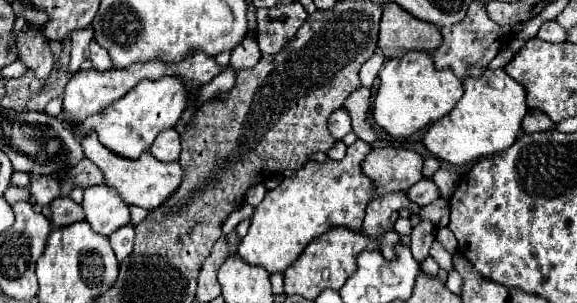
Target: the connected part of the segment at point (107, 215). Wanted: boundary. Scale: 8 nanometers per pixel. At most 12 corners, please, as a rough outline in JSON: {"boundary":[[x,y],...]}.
{"boundary":[[107,184],[85,190],[91,228],[107,236],[131,222],[129,204]]}

